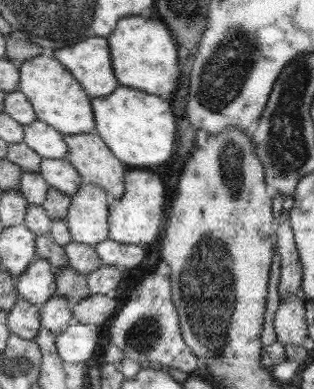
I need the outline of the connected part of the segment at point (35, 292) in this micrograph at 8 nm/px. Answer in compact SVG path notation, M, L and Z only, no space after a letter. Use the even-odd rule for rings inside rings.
M36 258L33 261L29 262L27 269L20 273L17 277L16 290L19 294L19 297L25 301L29 301L29 303L33 303L35 305L43 305L47 303L47 300L53 296L57 295L56 291L56 283L54 271L56 270L49 261L44 260L43 258Z

